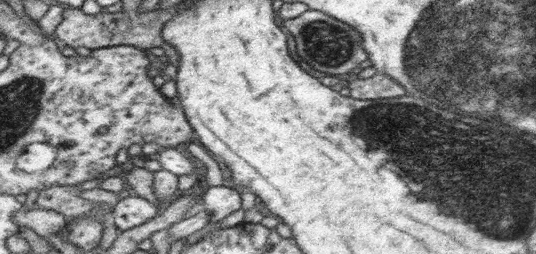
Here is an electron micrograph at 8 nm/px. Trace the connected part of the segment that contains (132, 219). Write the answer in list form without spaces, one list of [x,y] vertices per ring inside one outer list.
[[[129,196],[113,205],[112,218],[119,232],[140,226],[154,219],[161,211],[155,202],[141,196]]]

